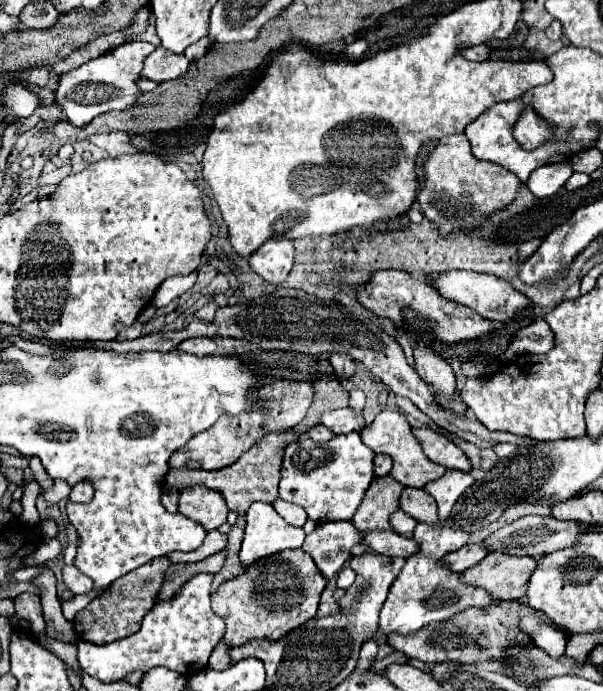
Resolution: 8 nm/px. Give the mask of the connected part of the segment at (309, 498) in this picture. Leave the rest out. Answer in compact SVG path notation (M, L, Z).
M359 433L337 435L325 443L317 443L309 437L299 437L297 443L285 449L279 497L301 505L309 519L317 523L349 521L375 477L373 457L375 453L361 441Z

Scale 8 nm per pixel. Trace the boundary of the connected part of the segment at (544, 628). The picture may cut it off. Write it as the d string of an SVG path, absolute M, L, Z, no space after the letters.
M523 617L521 619L521 631L525 631L537 647L541 647L545 653L549 653L549 657L553 659L561 659L561 655L565 653L565 633L555 631L553 627L537 621L537 617Z

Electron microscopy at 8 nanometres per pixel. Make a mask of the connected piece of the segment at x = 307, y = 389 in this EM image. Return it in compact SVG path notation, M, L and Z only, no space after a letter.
M271 379L257 389L249 391L249 399L263 399L263 409L253 409L237 417L219 417L207 431L197 433L181 451L175 451L169 465L171 469L223 469L241 457L245 449L251 449L261 437L273 431L283 431L299 425L313 401L313 385L307 381Z

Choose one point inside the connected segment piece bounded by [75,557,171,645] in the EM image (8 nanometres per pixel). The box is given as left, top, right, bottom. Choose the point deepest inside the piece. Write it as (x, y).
(118, 613)

